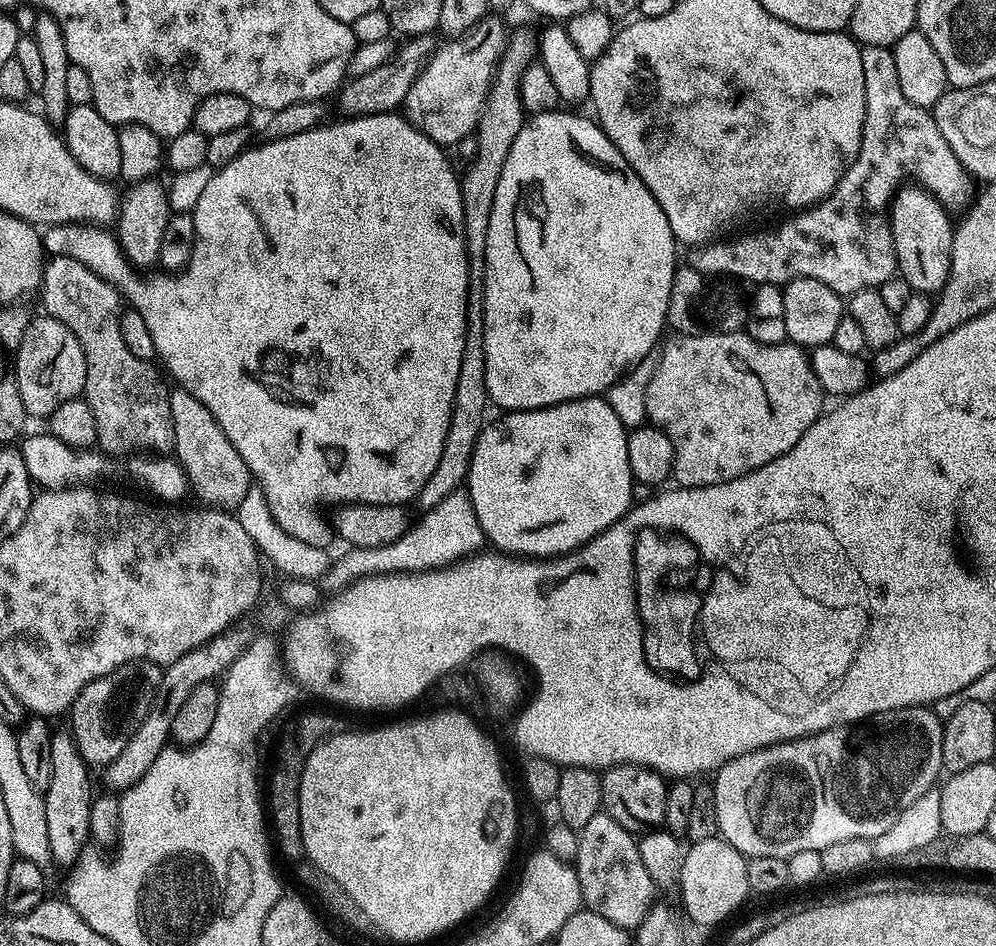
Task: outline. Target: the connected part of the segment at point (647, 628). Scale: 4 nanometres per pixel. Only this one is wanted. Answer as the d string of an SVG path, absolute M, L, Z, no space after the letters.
M643 528L636 536L633 564L636 608L644 628L643 656L653 670L670 668L680 670L686 676L694 676L698 672L690 646L690 628L696 612L696 598L684 592L674 592L665 586L666 573L670 568L682 566L687 556L695 556L697 552L697 548L686 537L665 529Z

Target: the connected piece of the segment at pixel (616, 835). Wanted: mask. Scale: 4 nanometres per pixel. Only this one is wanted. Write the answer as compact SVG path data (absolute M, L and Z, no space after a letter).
M601 811L586 822L586 826L578 832L578 854L574 861L576 877L580 883L580 899L586 905L587 911L596 912L602 918L614 922L614 926L635 930L644 920L644 915L651 910L654 897L658 892L656 884L650 878L646 866L642 862L642 854L638 854L638 840L631 832L627 832L608 813Z

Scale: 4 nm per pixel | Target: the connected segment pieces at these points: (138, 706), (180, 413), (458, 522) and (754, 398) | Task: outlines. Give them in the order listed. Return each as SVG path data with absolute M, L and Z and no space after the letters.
M135 660L132 664L123 664L110 674L90 682L80 691L70 709L70 735L75 740L76 748L85 764L103 766L114 762L114 758L122 754L122 746L130 742L142 718L146 718L150 702L158 690L161 671L159 664Z
M172 390L169 391L168 397L170 398L170 418L174 418L174 459L188 480L191 495L193 497L196 495L200 499L197 501L209 508L234 510L240 505L242 498L246 498L246 494L253 491L252 471L246 466L246 462L242 462L242 454L234 450L230 438L222 434L222 426L218 426L214 414L210 414L210 410L206 410L206 406L198 402L197 396L183 390Z
M457 490L442 498L437 505L427 509L420 521L413 523L398 542L377 548L349 547L340 557L331 561L328 569L318 579L321 593L335 594L361 576L381 572L414 572L429 568L443 567L451 562L475 553L486 542L478 514L474 514L474 502L467 491Z
M719 330L712 332L700 332L695 334L676 334L673 340L665 339L658 352L654 378L650 378L650 386L646 386L646 414L648 420L655 427L660 428L670 438L670 446L674 446L674 466L672 476L675 483L682 488L701 488L702 486L714 486L722 482L730 482L730 478L738 478L750 470L758 470L758 466L766 466L766 462L774 462L786 450L790 450L810 430L810 426L825 411L826 393L818 382L818 378L812 369L809 353L800 345L791 342L783 344L763 344L754 342L754 338L748 336L747 331L736 333L724 333Z

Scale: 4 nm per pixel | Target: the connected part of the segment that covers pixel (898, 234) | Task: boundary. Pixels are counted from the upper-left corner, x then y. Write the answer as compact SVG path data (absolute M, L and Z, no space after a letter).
M919 186L908 187L901 187L890 205L896 266L899 275L910 282L913 292L938 294L946 286L946 278L950 274L954 224L948 221L949 213L930 193Z

